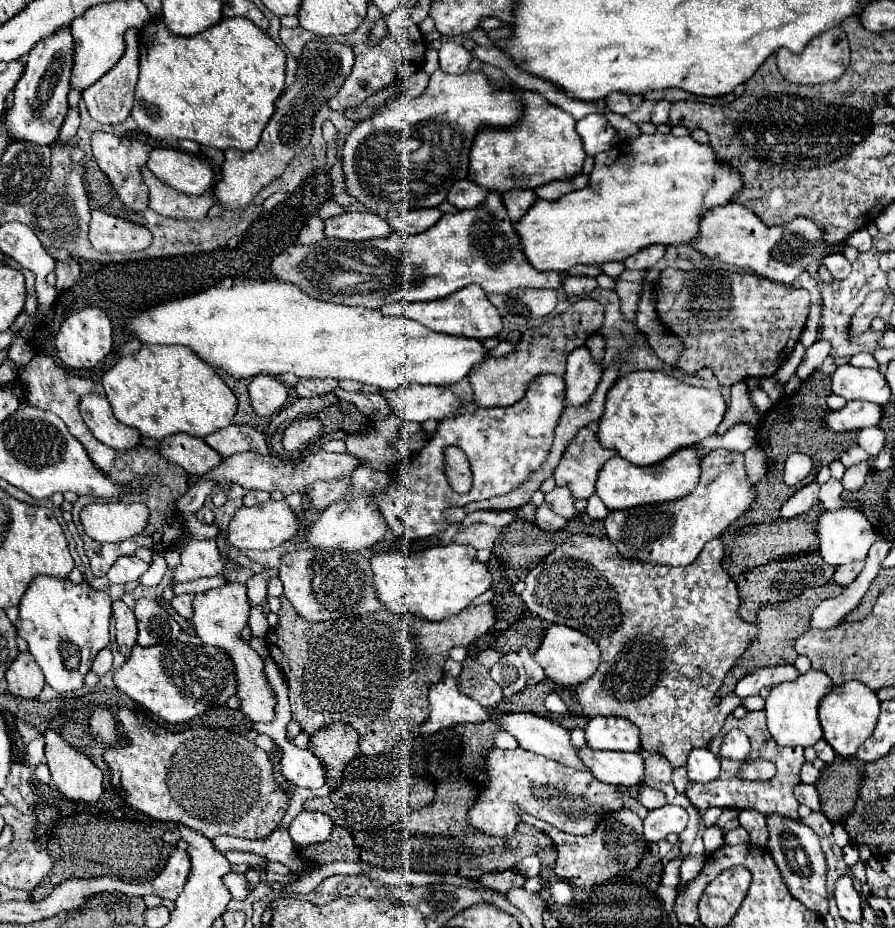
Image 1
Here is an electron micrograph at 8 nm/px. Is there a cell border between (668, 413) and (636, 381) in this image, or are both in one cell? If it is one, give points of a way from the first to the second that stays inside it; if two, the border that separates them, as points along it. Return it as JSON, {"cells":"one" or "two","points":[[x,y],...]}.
{"cells":"one","points":[[661,409],[646,408]]}

